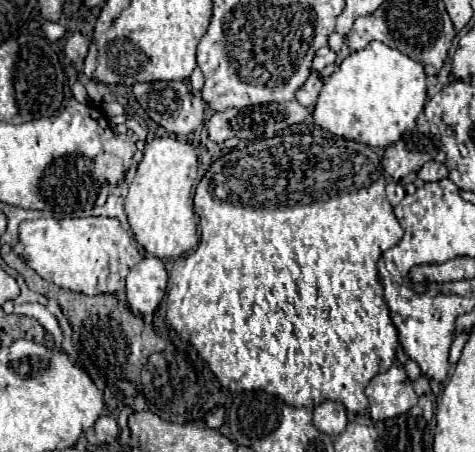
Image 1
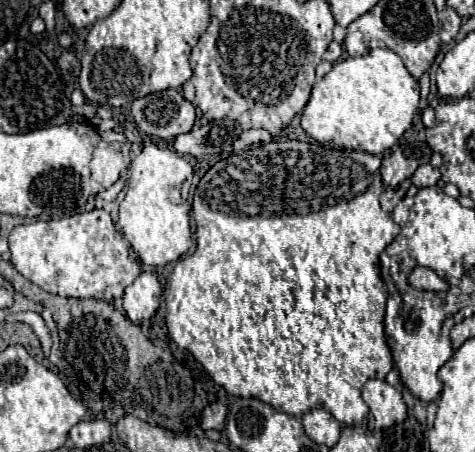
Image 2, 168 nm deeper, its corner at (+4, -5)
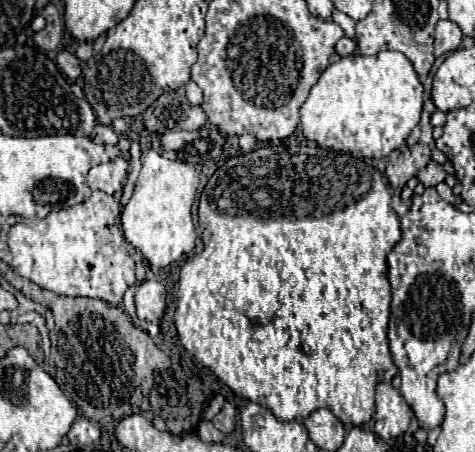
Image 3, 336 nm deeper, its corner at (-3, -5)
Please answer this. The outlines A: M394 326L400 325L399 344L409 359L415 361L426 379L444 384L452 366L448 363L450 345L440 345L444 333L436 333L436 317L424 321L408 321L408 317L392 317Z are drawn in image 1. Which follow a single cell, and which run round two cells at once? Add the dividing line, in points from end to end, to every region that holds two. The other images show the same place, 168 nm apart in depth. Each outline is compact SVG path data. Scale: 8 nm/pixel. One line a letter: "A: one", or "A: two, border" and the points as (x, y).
A: one

